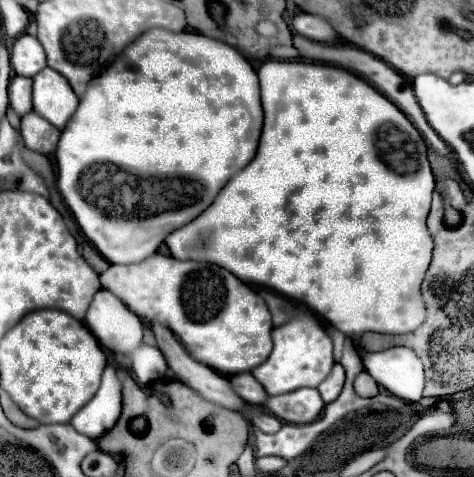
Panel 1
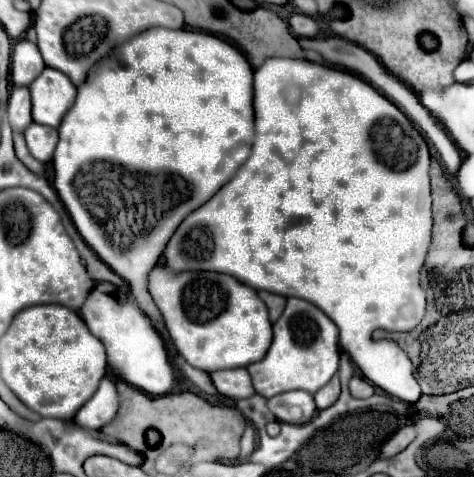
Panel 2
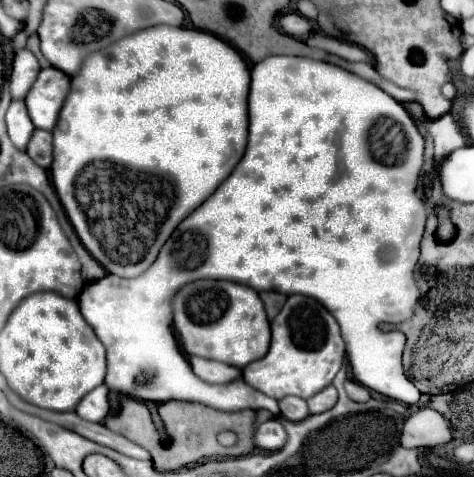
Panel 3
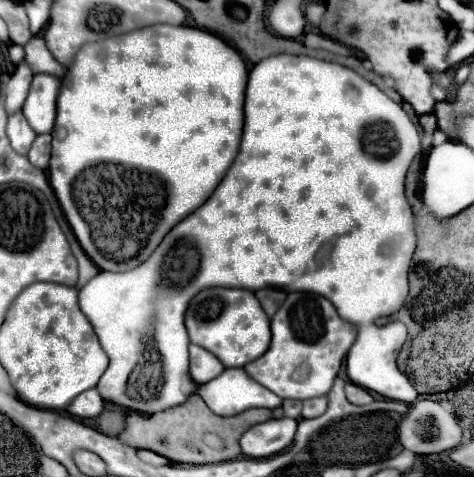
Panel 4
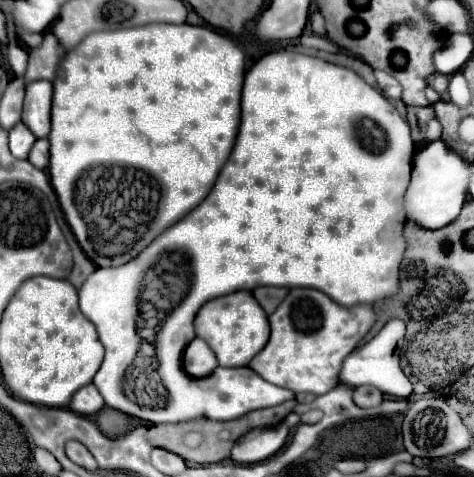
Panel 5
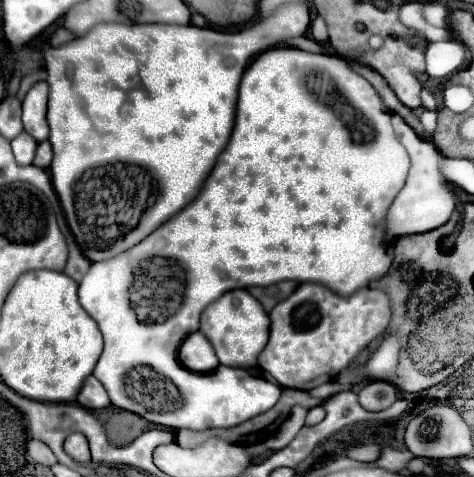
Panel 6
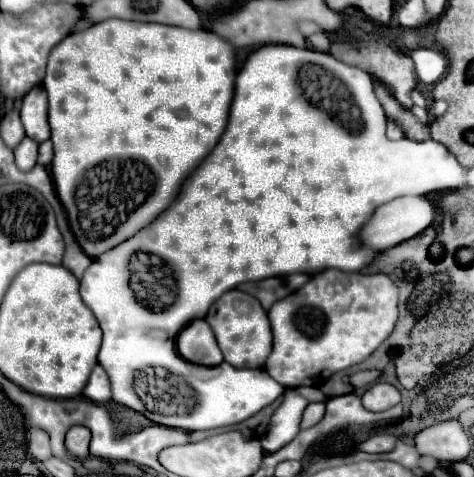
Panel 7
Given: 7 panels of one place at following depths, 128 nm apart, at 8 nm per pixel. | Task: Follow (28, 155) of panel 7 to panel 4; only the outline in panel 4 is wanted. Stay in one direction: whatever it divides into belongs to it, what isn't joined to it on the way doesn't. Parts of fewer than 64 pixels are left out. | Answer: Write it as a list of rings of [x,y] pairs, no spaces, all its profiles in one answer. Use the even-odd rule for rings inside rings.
[[[16,112],[12,116],[8,116],[8,138],[12,142],[12,148],[20,154],[26,154],[32,140],[36,138],[36,132],[30,128],[30,124],[26,122],[22,112]]]

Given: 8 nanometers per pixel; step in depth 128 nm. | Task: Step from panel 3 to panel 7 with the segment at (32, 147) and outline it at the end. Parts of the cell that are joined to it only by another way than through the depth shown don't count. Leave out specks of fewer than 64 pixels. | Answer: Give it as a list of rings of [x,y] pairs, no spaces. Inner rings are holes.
[[[46,140],[40,144],[40,150],[38,150],[38,164],[42,166],[48,166],[52,162],[52,142]]]

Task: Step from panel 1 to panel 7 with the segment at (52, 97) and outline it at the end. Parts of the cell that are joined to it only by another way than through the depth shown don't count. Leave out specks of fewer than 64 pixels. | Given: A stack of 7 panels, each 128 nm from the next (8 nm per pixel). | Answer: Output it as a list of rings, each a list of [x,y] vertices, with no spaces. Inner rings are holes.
[[[36,86],[24,96],[20,108],[20,118],[26,128],[26,136],[30,136],[36,142],[44,142],[50,138],[47,114],[47,92],[44,86]]]

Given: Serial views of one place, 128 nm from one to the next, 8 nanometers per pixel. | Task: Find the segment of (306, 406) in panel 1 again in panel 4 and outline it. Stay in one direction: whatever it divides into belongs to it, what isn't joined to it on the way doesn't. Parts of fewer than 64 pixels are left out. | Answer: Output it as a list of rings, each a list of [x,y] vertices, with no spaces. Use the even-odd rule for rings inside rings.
[[[284,400],[282,402],[282,416],[284,418],[294,418],[300,420],[300,412],[302,412],[302,402],[300,400]]]

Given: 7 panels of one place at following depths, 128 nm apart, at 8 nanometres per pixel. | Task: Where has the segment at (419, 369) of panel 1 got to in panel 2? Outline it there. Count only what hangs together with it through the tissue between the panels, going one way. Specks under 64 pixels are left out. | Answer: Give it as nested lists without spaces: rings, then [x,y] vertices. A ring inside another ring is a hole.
[[[268,58],[256,72],[254,72],[254,112],[256,112],[256,136],[252,144],[252,154],[246,164],[236,172],[236,176],[224,184],[212,200],[200,206],[192,216],[188,216],[174,236],[170,238],[164,256],[166,264],[174,272],[182,270],[214,270],[214,272],[228,272],[236,276],[242,284],[252,286],[254,290],[268,290],[280,296],[296,296],[316,304],[340,330],[340,346],[352,356],[354,364],[362,370],[364,378],[372,384],[380,386],[386,394],[400,398],[404,402],[418,402],[420,398],[420,384],[414,378],[414,364],[408,354],[400,346],[392,346],[388,340],[372,342],[368,346],[368,338],[374,330],[382,328],[388,332],[410,332],[414,330],[426,310],[426,294],[420,286],[420,270],[424,266],[428,248],[430,248],[430,234],[432,234],[432,214],[430,214],[430,154],[424,138],[412,126],[412,122],[380,92],[376,92],[368,82],[360,80],[350,72],[342,72],[336,68],[328,68],[308,60],[292,60],[292,58]]]

